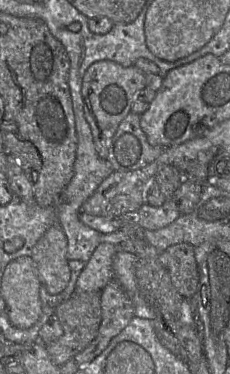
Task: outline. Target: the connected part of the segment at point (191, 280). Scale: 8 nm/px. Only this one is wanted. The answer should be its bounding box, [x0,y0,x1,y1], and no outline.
[159,243,199,299]

